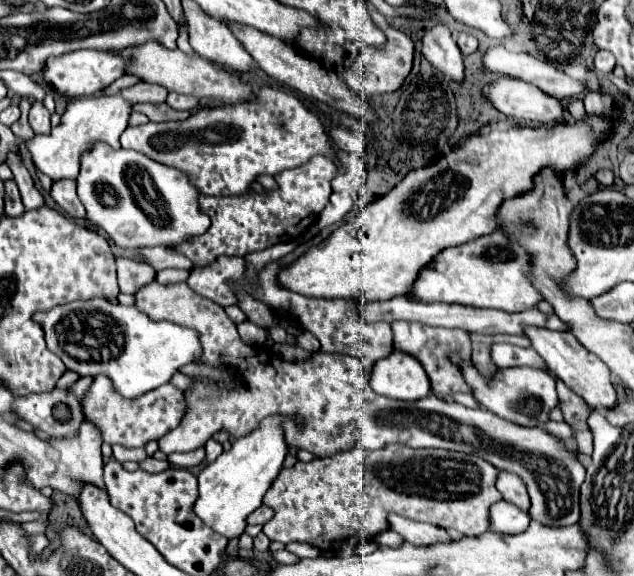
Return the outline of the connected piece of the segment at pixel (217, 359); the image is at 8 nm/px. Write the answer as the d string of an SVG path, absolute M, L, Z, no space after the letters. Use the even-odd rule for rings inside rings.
M153 281L135 293L135 301L139 311L155 321L171 321L201 331L201 363L229 367L243 381L243 387L237 391L221 391L215 383L195 377L195 387L187 391L189 411L181 427L157 441L159 451L165 455L203 447L213 433L223 429L233 437L243 437L251 433L265 415L301 415L305 427L299 427L295 421L285 423L287 443L307 449L317 457L349 451L353 447L381 449L387 443L461 451L493 463L499 471L521 475L531 497L531 519L549 527L565 527L579 521L579 489L585 481L585 467L579 463L575 449L549 435L549 431L543 431L543 427L521 427L485 409L445 403L435 395L427 395L413 403L377 395L369 387L369 373L363 369L361 361L349 355L319 351L307 361L283 361L267 347L243 343L237 325L227 317L225 309L191 291L187 283L161 285Z

